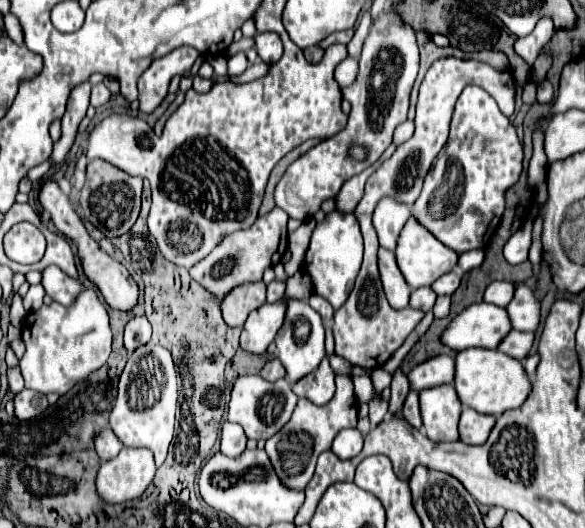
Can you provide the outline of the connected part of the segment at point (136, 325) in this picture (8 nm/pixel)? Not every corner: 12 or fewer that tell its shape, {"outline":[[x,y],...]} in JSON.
{"outline":[[144,315],[124,329],[124,347],[134,351],[150,341],[152,327]]}

